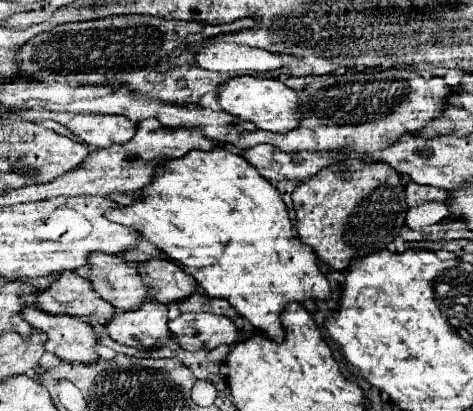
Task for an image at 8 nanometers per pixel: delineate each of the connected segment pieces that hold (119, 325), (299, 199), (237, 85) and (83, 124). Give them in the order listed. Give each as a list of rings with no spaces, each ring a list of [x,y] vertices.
[[[148,301],[136,311],[120,311],[104,327],[114,341],[136,347],[136,349],[156,349],[172,339],[168,329],[168,307],[162,303]]]
[[[350,161],[338,167],[326,167],[316,177],[300,183],[292,193],[294,211],[296,211],[296,233],[298,237],[314,249],[314,253],[334,271],[346,271],[350,261],[360,259],[368,253],[376,253],[386,249],[404,227],[404,217],[408,211],[404,199],[404,187],[400,183],[400,175],[392,171],[388,165],[374,163],[366,165],[362,161]]]
[[[250,75],[234,77],[220,87],[218,103],[226,113],[242,117],[244,121],[254,123],[258,129],[272,133],[288,133],[296,129],[302,119],[296,91],[286,87],[280,79],[272,79],[272,77],[250,77]]]
[[[76,115],[68,129],[94,149],[128,143],[136,135],[136,123],[122,115]]]

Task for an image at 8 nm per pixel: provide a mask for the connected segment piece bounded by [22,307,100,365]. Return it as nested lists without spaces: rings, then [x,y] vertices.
[[[28,307],[22,317],[48,335],[46,351],[54,353],[62,361],[84,365],[98,363],[100,357],[94,347],[100,341],[100,335],[86,321],[68,315],[48,315],[34,307]]]

